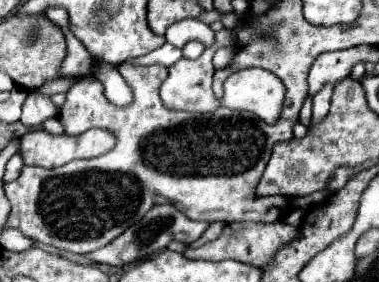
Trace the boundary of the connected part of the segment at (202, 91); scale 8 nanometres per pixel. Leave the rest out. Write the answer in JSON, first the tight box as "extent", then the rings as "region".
{"extent":[161,28,235,112],"region":[[[223,28],[215,34],[215,44],[211,48],[205,48],[205,52],[197,58],[197,60],[187,60],[187,58],[181,58],[179,62],[175,62],[171,68],[169,68],[169,76],[167,80],[161,84],[161,100],[163,100],[163,106],[167,106],[169,110],[185,110],[185,112],[213,112],[219,108],[219,100],[215,98],[213,90],[211,90],[211,80],[213,80],[213,74],[215,74],[215,68],[213,68],[213,54],[223,48],[223,46],[233,46],[235,44],[235,36],[231,30]]]}

